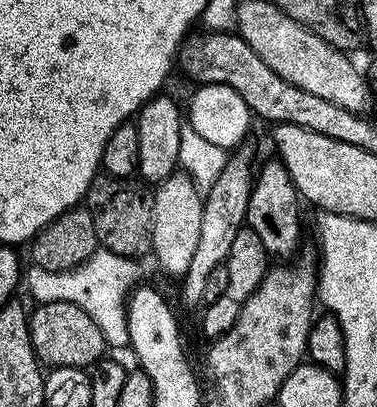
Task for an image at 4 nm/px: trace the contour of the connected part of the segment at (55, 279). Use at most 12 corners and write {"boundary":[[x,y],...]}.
{"boundary":[[97,248],[83,265],[31,264],[24,289],[35,302],[76,303],[125,346],[135,262]]}

